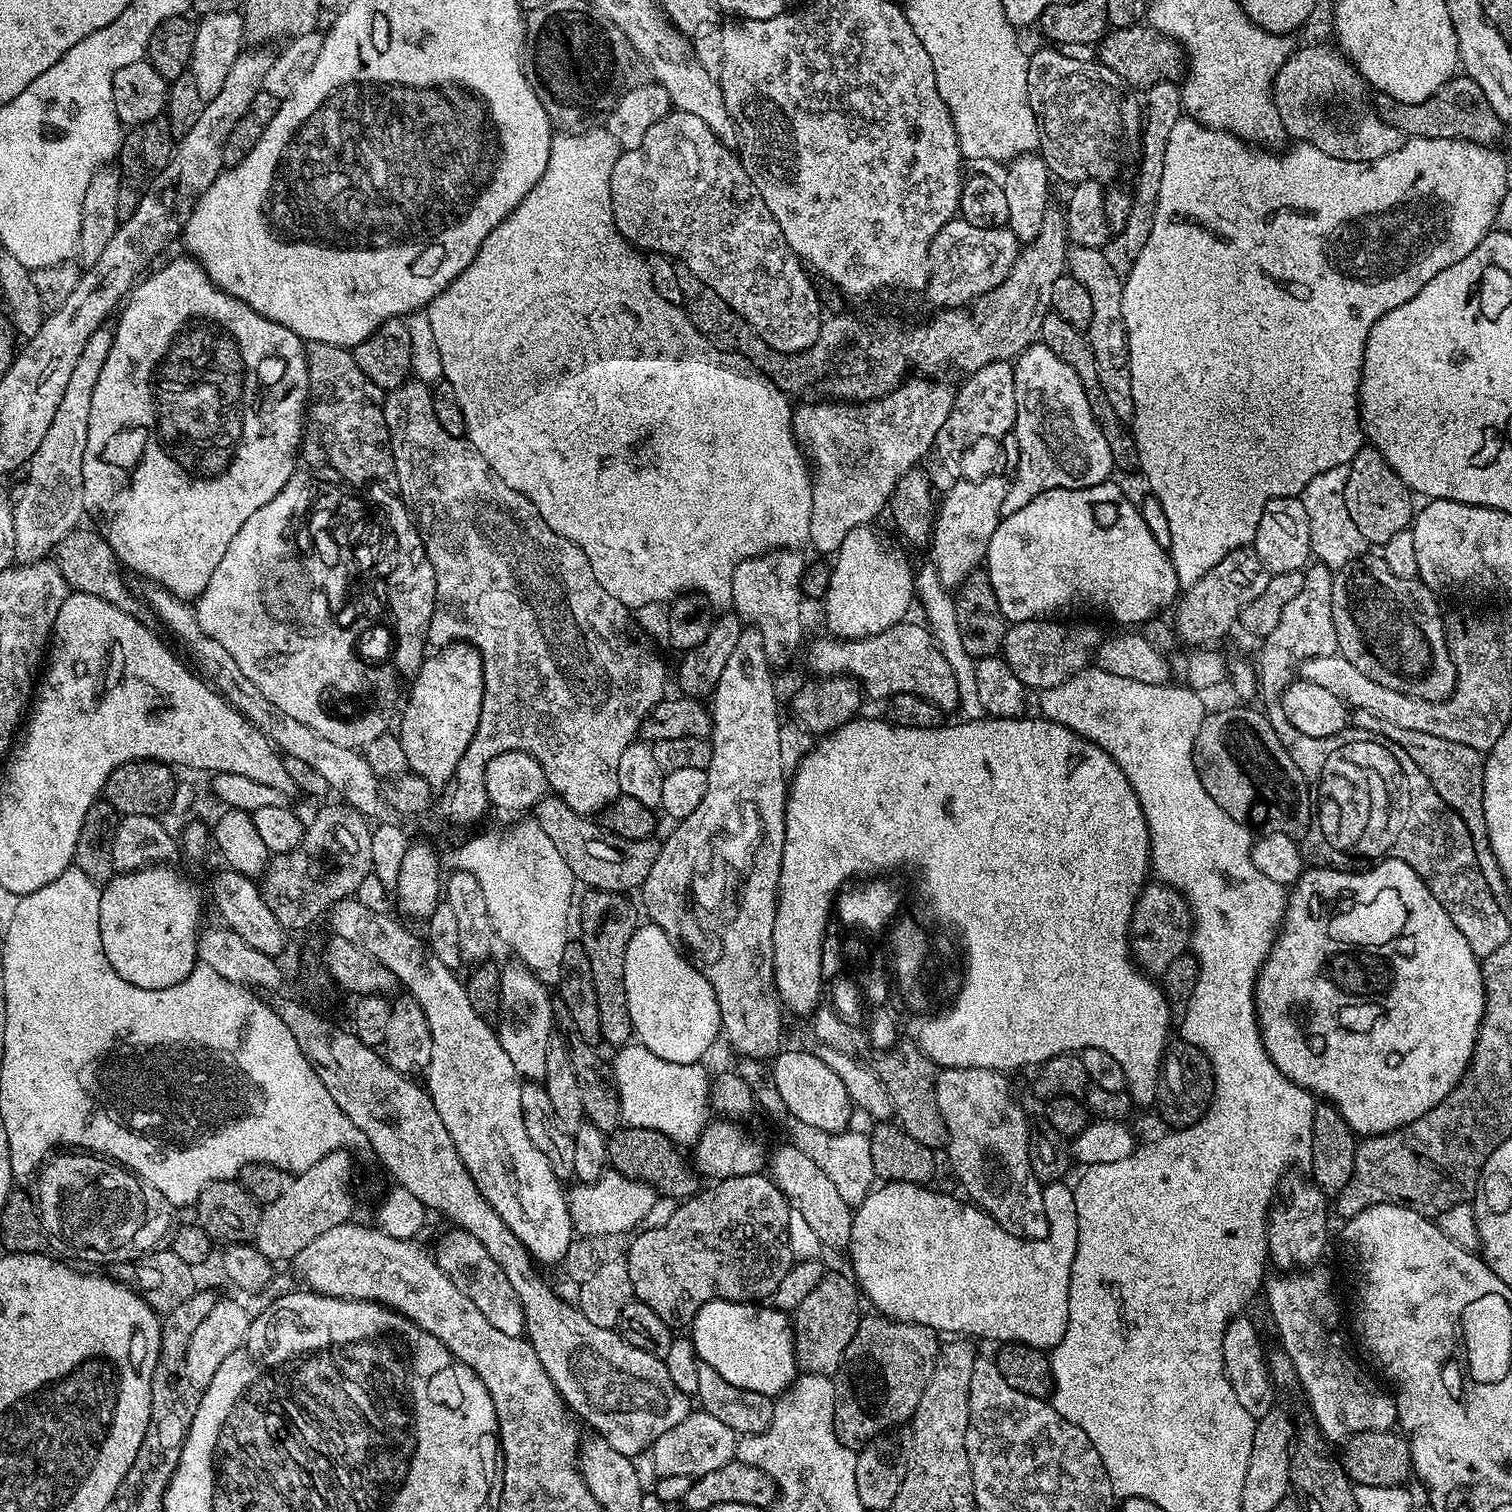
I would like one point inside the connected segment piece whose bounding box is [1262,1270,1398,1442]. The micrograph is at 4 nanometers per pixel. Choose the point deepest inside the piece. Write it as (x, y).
(1345, 1401)

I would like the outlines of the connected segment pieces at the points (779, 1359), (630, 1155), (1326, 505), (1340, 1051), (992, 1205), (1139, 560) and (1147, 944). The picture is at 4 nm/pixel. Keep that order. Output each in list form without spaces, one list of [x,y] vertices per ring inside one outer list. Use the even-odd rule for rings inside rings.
[[[711,1300],[702,1306],[702,1310],[698,1310],[690,1331],[690,1348],[696,1360],[705,1368],[718,1370],[718,1374],[722,1374],[730,1386],[776,1398],[787,1392],[797,1379],[796,1351],[789,1313],[760,1302],[740,1304],[737,1300]]]
[[[621,1126],[607,1137],[607,1163],[611,1171],[620,1172],[631,1180],[641,1180],[655,1188],[661,1196],[683,1202],[701,1191],[700,1176],[683,1156],[681,1145],[658,1130]]]
[[[1334,466],[1334,470],[1318,474],[1318,478],[1310,481],[1310,486],[1306,486],[1306,490],[1299,495],[1302,506],[1306,506],[1306,518],[1310,518],[1312,556],[1333,570],[1346,566],[1366,552],[1366,541],[1358,526],[1354,526],[1354,518],[1350,518],[1350,510],[1346,506],[1344,491],[1347,477],[1345,466]]]
[[[1381,860],[1365,868],[1368,868],[1365,872],[1352,872],[1353,870],[1312,866],[1302,873],[1298,878],[1298,882],[1291,885],[1290,891],[1287,893],[1284,918],[1280,921],[1280,930],[1276,933],[1276,941],[1268,951],[1268,956],[1264,960],[1264,965],[1260,968],[1260,973],[1256,975],[1256,1023],[1260,1025],[1260,1037],[1264,1043],[1266,1054],[1272,1059],[1274,1066],[1278,1066],[1278,1070],[1283,1076],[1290,1078],[1290,1082],[1302,1086],[1306,1091],[1323,1098],[1327,1103],[1336,1105],[1336,1109],[1342,1114],[1342,1118],[1346,1118],[1346,1122],[1350,1125],[1352,1131],[1360,1138],[1381,1136],[1414,1122],[1414,1118],[1422,1118],[1422,1114],[1426,1114],[1426,1110],[1438,1106],[1438,1102],[1442,1102],[1442,1098],[1446,1098],[1446,1094],[1450,1094],[1450,1090],[1454,1090],[1454,1086],[1468,1068],[1478,1038],[1482,1014],[1484,1013],[1484,983],[1480,973],[1480,960],[1474,954],[1474,950],[1470,950],[1470,942],[1466,942],[1462,930],[1458,930],[1458,926],[1454,926],[1454,922],[1450,922],[1450,914],[1446,914],[1446,910],[1442,910],[1442,902],[1438,902],[1438,898],[1434,898],[1434,894],[1430,894],[1426,882],[1422,882],[1422,878],[1418,878],[1418,874],[1414,869],[1406,866],[1406,862],[1401,860]]]
[[[940,1068],[936,1073],[936,1105],[944,1119],[944,1130],[946,1133],[946,1149],[948,1148],[948,1164],[952,1167],[952,1172],[956,1175],[956,1180],[968,1191],[967,1199],[981,1208],[983,1212],[1002,1230],[1014,1234],[1023,1240],[1045,1240],[1048,1236],[1048,1219],[1046,1218],[1046,1202],[1044,1201],[1044,1188],[1040,1180],[1034,1174],[1030,1166],[1030,1154],[1028,1153],[1028,1125],[1029,1117],[1024,1117],[1024,1112],[1020,1109],[1020,1104],[1016,1101],[1016,1096],[1012,1093],[1012,1088],[1008,1085],[1009,1077],[1002,1072],[996,1072],[993,1068]]]
[[[1105,482],[1098,486],[1086,486],[1085,488],[1059,488],[1058,490],[1046,490],[1038,494],[1026,506],[1022,506],[1017,512],[1009,512],[1000,521],[1000,525],[994,530],[994,534],[988,543],[988,555],[986,557],[986,571],[990,582],[994,586],[994,594],[998,598],[998,606],[1002,610],[1005,620],[1012,624],[1021,624],[1027,620],[1038,620],[1051,617],[1061,608],[1064,612],[1101,612],[1112,620],[1124,624],[1120,626],[1139,626],[1148,620],[1155,620],[1161,615],[1163,608],[1171,609],[1178,593],[1181,591],[1177,570],[1172,565],[1172,557],[1166,551],[1165,545],[1155,540],[1150,526],[1146,524],[1139,507],[1113,482]]]
[[[1145,883],[1134,902],[1134,914],[1128,927],[1128,947],[1132,950],[1132,959],[1147,975],[1163,977],[1166,966],[1170,966],[1174,958],[1189,951],[1193,923],[1192,910],[1184,901],[1182,893],[1169,884]]]

